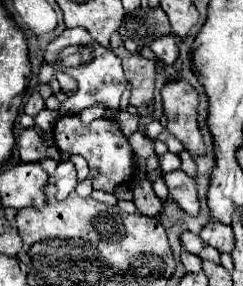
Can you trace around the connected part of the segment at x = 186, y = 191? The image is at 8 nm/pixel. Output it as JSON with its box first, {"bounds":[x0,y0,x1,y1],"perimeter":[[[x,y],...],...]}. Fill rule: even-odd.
{"bounds":[162,169,200,215],"perimeter":[[[182,169],[172,171],[172,173],[166,173],[166,175],[162,175],[162,177],[164,177],[166,185],[168,185],[170,197],[172,197],[188,215],[198,215],[198,213],[200,213],[200,201],[198,201],[198,191],[196,191],[194,179],[188,177]]]}

